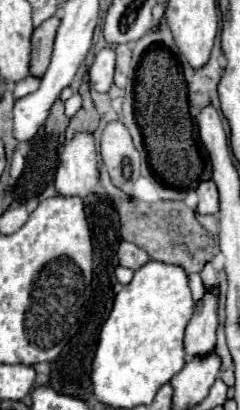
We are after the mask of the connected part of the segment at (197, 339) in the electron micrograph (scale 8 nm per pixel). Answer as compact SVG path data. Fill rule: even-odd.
M206 290L204 296L196 302L194 316L186 326L184 348L192 358L196 354L206 354L216 346L216 328L218 328L218 296L214 290Z

